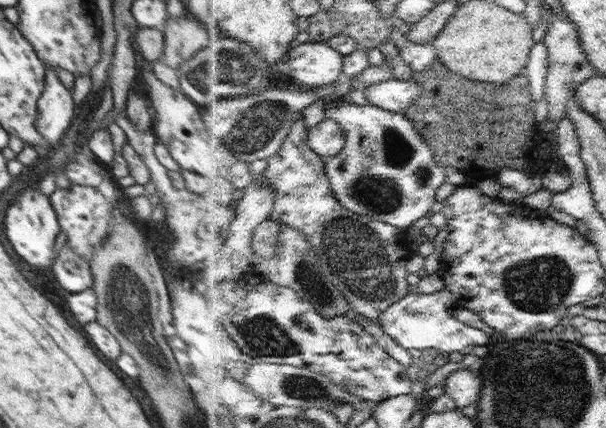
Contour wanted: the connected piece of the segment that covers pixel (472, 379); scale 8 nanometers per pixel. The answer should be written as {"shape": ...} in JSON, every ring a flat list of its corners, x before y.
{"shape":[[460,368,448,376,444,386,444,393,452,395,460,408,466,408,482,398,484,382,474,370]]}

